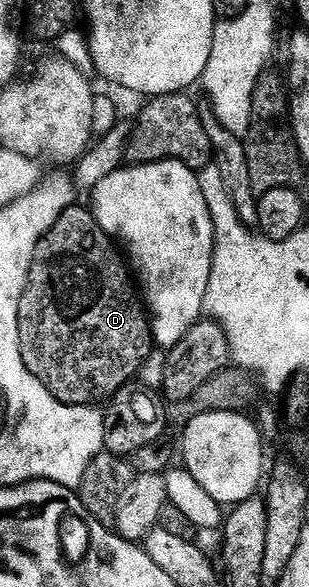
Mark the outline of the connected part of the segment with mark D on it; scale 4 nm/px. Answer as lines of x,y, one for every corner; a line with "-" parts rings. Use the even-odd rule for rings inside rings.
74,207
63,211
63,215
59,215
59,219
55,219
53,226
42,232
39,243
33,252
33,258
29,261
29,273
25,277
21,298
17,300
17,322
19,323
19,351
23,355
23,363
27,367
27,371
31,371
31,375
39,378
47,387
47,391
51,391
51,395
55,395
55,399
59,399
64,405
97,407
108,402
109,398
115,396
120,389
126,388
132,382
129,380
144,367
145,360
152,355
153,349
155,350
153,326
147,316
146,306
135,288
135,281
131,276
126,258
115,248
113,238
102,231
97,218
88,208

